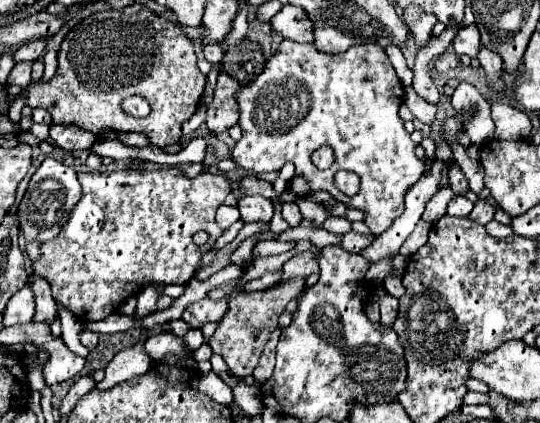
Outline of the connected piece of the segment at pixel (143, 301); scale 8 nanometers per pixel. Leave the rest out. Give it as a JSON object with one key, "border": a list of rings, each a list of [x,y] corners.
{"border":[[[147,285],[143,291],[137,295],[137,317],[145,317],[157,311],[157,299],[161,291],[159,285]]]}

